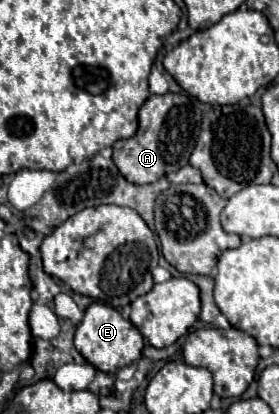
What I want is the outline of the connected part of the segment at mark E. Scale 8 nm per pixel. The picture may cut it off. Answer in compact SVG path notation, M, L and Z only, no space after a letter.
M92 303L84 311L84 319L80 321L74 337L76 349L82 353L82 357L92 363L96 369L116 375L122 367L138 361L142 357L144 339L140 331L132 325L130 319L124 319L116 309L104 305L104 303Z

